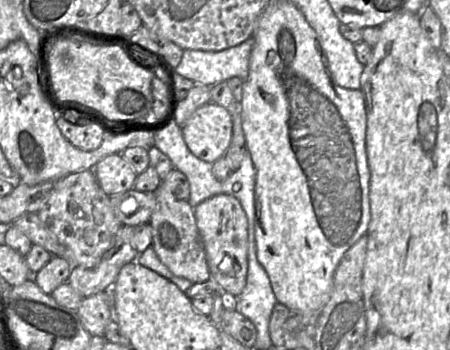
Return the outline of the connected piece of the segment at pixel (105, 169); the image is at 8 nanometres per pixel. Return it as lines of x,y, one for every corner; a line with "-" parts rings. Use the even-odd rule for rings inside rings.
122,154
104,157
95,165
94,173
107,195
117,195
134,188
138,175

